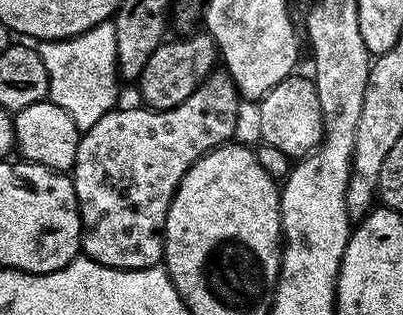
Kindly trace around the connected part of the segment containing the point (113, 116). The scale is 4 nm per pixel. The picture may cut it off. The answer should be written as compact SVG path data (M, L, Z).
M214 70L197 87L195 94L191 94L191 98L186 98L184 102L179 102L179 106L175 106L171 110L154 112L153 109L144 106L136 106L137 108L121 108L122 106L117 106L114 107L112 112L103 114L103 118L99 118L99 122L95 122L95 126L91 126L87 131L82 132L79 150L75 154L75 162L71 169L73 189L77 195L77 203L81 210L81 252L88 256L90 260L99 262L108 268L158 267L163 260L163 229L167 218L167 210L171 206L173 195L177 192L179 182L183 182L187 170L191 170L191 166L195 162L199 162L199 158L203 158L203 154L215 150L220 144L228 144L234 139L233 131L237 128L237 104L239 105L237 87L233 85L233 80L228 72Z

